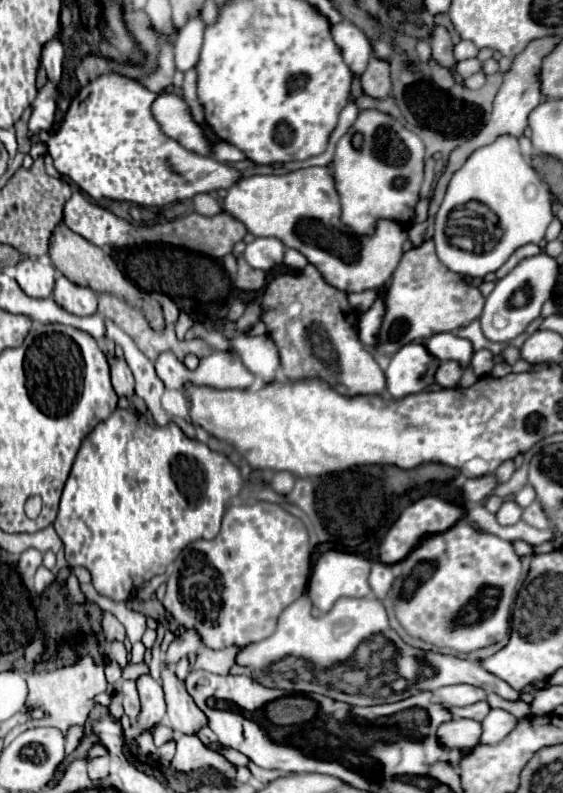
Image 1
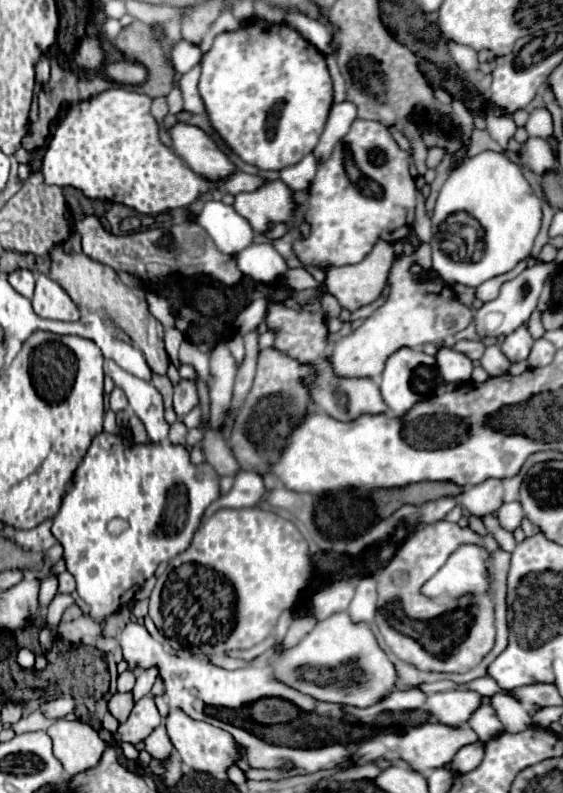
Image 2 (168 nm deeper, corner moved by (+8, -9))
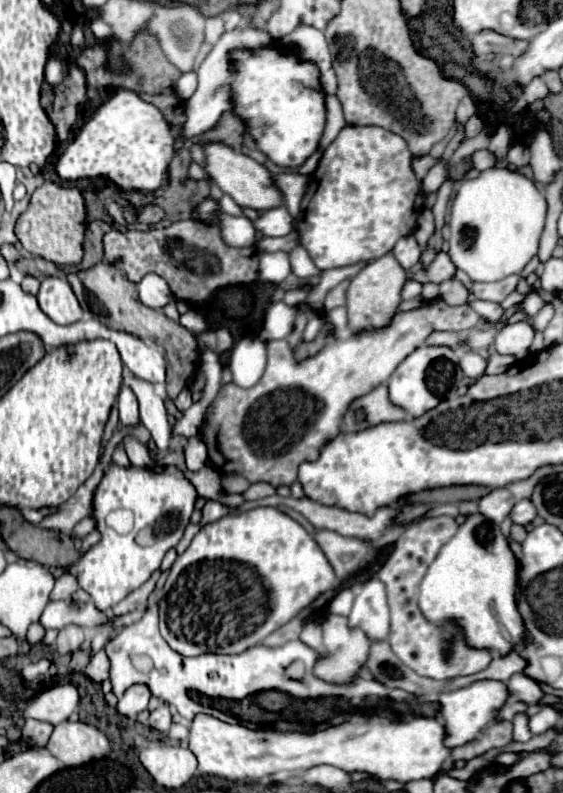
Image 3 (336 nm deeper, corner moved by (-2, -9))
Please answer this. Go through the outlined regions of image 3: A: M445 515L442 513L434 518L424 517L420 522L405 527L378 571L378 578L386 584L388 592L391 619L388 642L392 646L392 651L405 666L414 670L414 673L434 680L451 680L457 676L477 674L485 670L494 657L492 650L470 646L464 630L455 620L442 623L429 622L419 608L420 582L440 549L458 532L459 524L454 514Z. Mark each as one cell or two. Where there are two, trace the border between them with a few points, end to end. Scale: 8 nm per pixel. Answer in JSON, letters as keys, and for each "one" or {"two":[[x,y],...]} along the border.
{"A":"one"}

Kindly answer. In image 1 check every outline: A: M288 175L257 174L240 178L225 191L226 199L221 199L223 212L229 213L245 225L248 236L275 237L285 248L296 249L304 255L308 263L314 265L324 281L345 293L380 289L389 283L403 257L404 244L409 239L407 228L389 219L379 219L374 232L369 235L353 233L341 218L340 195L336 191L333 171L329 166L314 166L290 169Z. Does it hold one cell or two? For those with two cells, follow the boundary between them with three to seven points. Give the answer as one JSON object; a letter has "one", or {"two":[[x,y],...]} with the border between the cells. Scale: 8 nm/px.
{"A":"one"}

